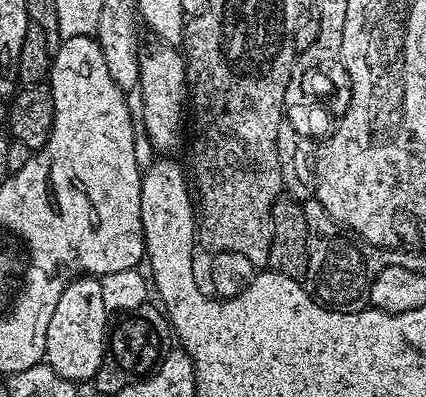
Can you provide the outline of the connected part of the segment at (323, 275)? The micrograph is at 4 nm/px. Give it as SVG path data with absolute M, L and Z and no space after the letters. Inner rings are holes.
M315 196L304 202L307 216L307 272L304 281L314 298L330 310L342 310L350 314L359 312L369 306L369 293L375 278L371 278L375 270L367 268L361 260L361 254L353 250L347 240L343 240L346 231L323 208L323 204ZM341 240L341 246L339 242Z

